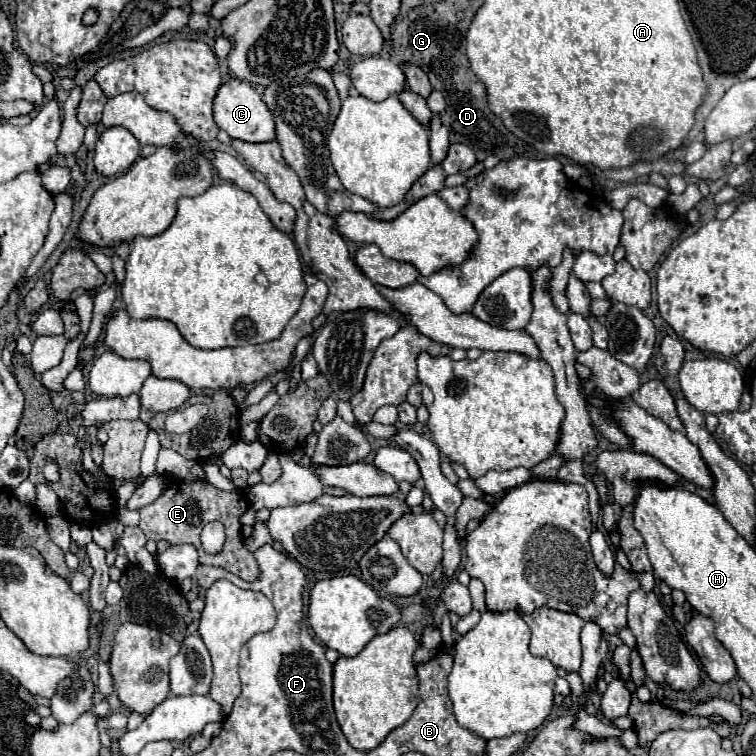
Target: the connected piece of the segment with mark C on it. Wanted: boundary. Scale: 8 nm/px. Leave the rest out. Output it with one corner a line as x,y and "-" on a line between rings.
231,77
221,83
215,101
213,101
213,119
219,129
227,131
233,139
249,141
249,143
263,143
263,141
273,141
275,139
275,123
273,117
263,103
261,95
257,89
253,89
249,83

